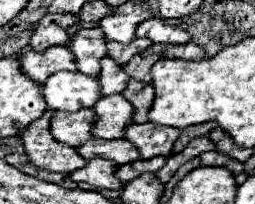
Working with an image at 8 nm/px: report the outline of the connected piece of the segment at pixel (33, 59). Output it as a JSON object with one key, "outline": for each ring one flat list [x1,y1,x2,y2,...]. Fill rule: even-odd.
{"outline":[[51,46,43,52,29,50,27,54,19,54,21,72,27,74,31,80,43,84,47,76,59,70,77,70,75,56,65,46]]}

